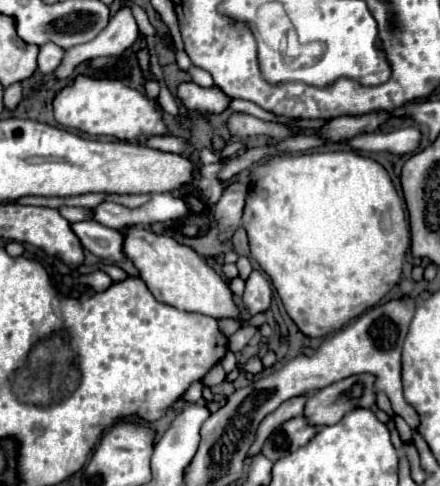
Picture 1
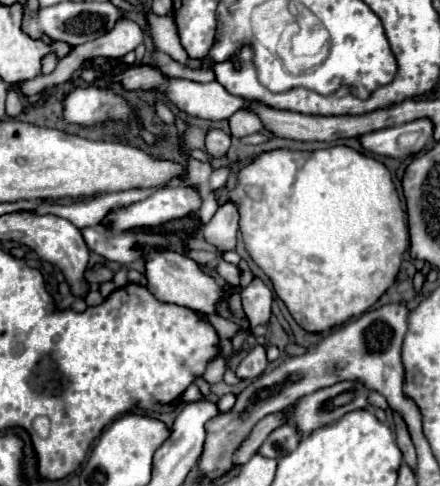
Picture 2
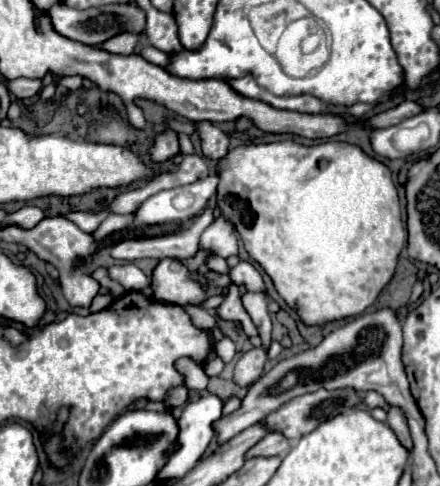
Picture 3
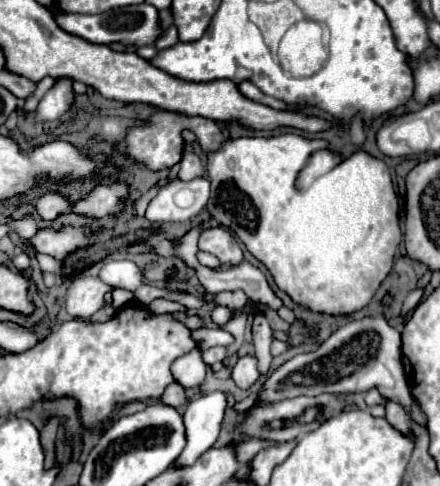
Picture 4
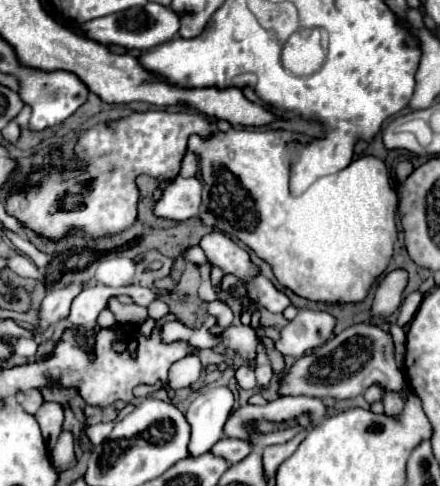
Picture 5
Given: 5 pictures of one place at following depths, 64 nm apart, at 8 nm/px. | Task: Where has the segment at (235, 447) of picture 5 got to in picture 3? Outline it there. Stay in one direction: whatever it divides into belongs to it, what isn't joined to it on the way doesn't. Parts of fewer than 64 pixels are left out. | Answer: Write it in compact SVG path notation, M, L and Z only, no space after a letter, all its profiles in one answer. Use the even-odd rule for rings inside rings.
M278 432L274 434L266 434L256 446L252 446L248 452L246 452L246 458L254 458L254 456L286 456L292 448L292 442L290 440L284 440L284 436L280 436Z

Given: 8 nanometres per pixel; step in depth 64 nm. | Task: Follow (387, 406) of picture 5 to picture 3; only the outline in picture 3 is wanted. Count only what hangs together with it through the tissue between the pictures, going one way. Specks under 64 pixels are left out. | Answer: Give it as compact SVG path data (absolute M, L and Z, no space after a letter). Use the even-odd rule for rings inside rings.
M390 406L390 410L388 410L388 426L396 432L398 440L404 440L402 444L412 444L408 424L406 424L406 416L404 416L404 412L400 408Z

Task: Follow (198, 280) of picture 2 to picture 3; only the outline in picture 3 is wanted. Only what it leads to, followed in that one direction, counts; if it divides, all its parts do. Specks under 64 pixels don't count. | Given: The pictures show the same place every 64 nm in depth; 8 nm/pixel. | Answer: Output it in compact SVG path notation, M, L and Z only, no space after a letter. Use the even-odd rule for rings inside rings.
M160 260L152 274L152 288L156 300L168 300L176 304L198 304L206 298L204 284L194 282L186 266L178 260Z

